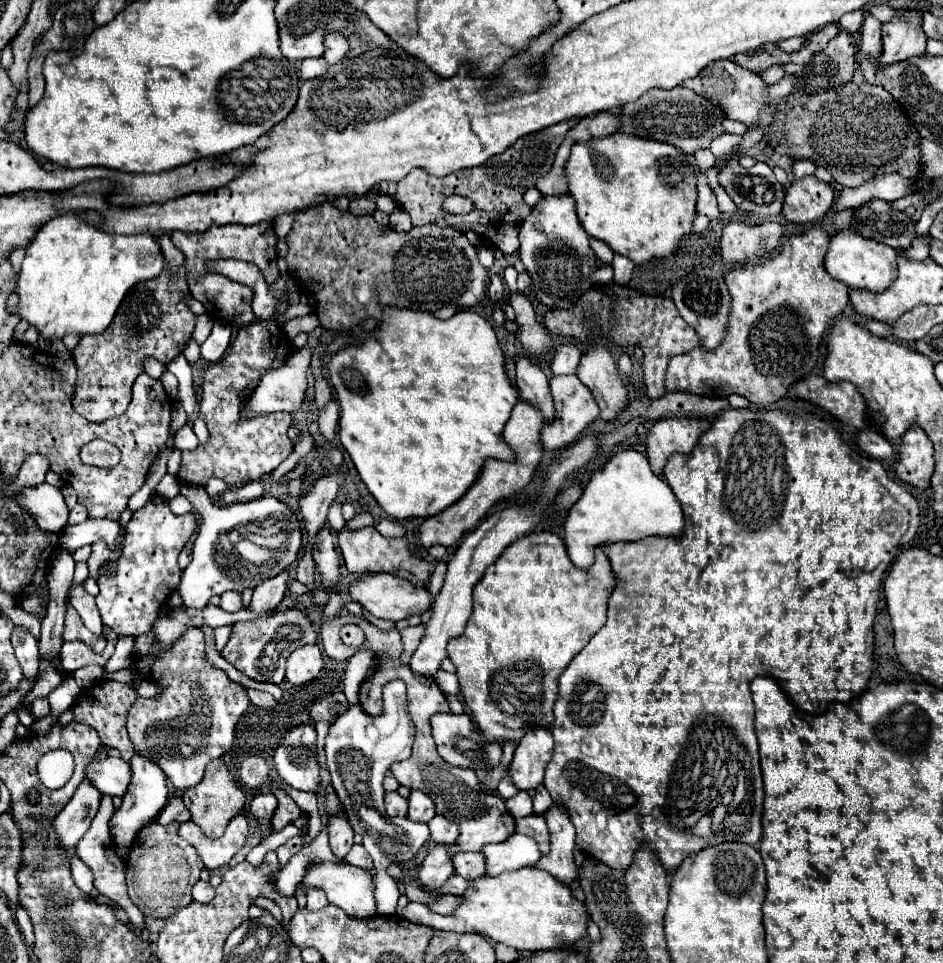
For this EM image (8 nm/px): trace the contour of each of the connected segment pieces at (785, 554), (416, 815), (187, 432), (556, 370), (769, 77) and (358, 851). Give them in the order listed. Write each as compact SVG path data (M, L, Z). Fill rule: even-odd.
M727 409L699 439L691 455L673 455L669 459L663 475L669 479L675 497L685 507L685 535L679 539L647 537L635 543L605 545L619 583L609 599L607 623L571 659L559 677L555 723L551 727L555 751L545 769L543 783L553 801L567 809L577 831L577 847L617 871L629 869L639 847L651 849L659 857L663 869L673 873L689 853L697 853L709 845L719 845L721 841L757 845L761 841L763 781L759 767L759 743L753 727L755 707L749 689L751 681L762 674L763 677L773 677L779 681L781 691L785 691L795 707L811 715L825 713L831 703L851 703L857 695L865 693L873 671L873 621L877 615L881 581L885 571L891 567L891 561L895 561L903 545L908 545L915 538L920 526L919 505L913 495L899 483L891 481L879 461L861 459L841 441L839 433L833 431L829 423L809 413L797 415L793 411ZM697 649L729 649L729 661L717 661L717 665L697 665ZM849 649L857 649L857 673L853 673L849 665L841 665L841 657L845 657ZM703 815L709 815L713 821L711 837L693 835L693 827Z
M411 791L411 795L409 795L409 815L407 817L411 821L417 821L417 823L431 821L435 817L433 801L421 791Z
M185 425L185 427L181 427L179 429L179 433L175 435L175 449L179 449L179 451L185 451L185 449L195 449L199 445L199 441L197 441L197 437L195 437L195 433L193 433L193 429L191 429L191 425Z
M563 343L557 349L553 363L551 363L553 375L573 375L577 371L579 359L581 359L581 351L571 343Z
M774 65L770 69L761 71L760 75L761 75L761 78L767 84L771 85L779 82L785 76L785 70L778 65Z
M353 845L351 851L349 851L349 855L345 857L345 861L351 863L351 865L355 865L355 867L361 867L361 869L365 869L365 871L369 871L369 869L373 867L373 861L371 861L371 857L369 857L369 853L365 851L363 845Z

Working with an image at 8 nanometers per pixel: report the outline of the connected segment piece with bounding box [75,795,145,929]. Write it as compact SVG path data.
M103 795L101 807L99 807L99 811L97 811L93 823L91 823L91 829L89 829L89 831L83 835L83 839L77 843L75 853L77 853L77 857L93 871L93 875L95 875L95 889L99 889L101 895L109 897L109 899L115 901L119 907L123 907L123 909L127 911L127 915L129 915L131 925L137 927L137 929L141 929L141 927L145 927L145 921L143 921L143 913L137 909L135 903L131 903L131 899L129 899L129 895L127 895L127 887L125 887L125 863L119 861L119 859L117 859L117 863L115 863L115 851L117 851L117 847L115 847L113 837L111 837L111 833L109 833L109 817L113 815L113 811L115 811L115 809L113 809L111 795Z

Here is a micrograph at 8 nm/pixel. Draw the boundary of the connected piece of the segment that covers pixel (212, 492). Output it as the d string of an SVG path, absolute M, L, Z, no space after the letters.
M211 478L205 486L205 489L212 501L216 503L217 497L219 497L221 493L224 493L228 489L228 486L222 479Z

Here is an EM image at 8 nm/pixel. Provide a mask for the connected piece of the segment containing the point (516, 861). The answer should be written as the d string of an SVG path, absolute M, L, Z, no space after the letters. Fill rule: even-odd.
M513 833L509 841L485 845L483 855L487 857L487 875L499 875L503 871L515 871L521 867L535 865L541 857L537 843L531 837L519 833Z

